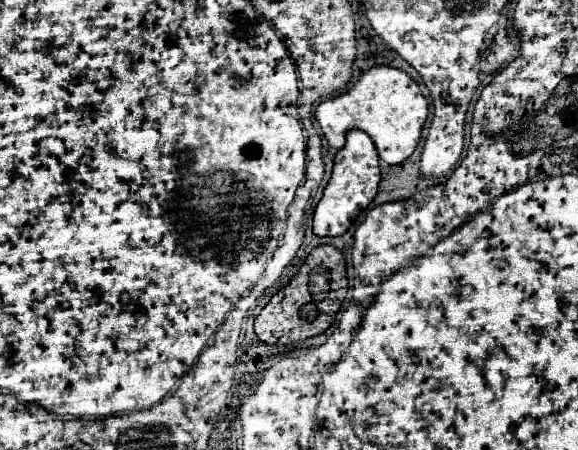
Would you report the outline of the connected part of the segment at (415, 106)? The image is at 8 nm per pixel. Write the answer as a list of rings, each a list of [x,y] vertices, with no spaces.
[[[375,66],[367,70],[351,90],[321,102],[315,110],[315,118],[331,148],[341,150],[345,134],[351,128],[359,128],[369,134],[377,154],[387,164],[401,164],[413,154],[421,140],[421,128],[429,116],[429,104],[421,94],[417,82],[413,82],[403,70],[391,66]]]

